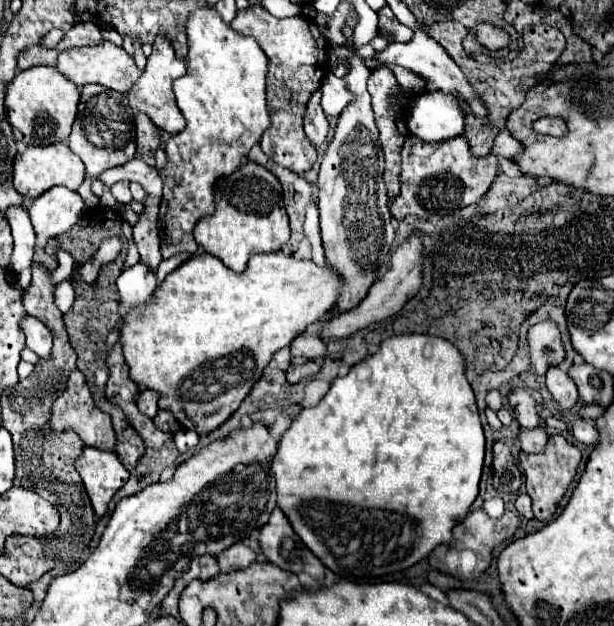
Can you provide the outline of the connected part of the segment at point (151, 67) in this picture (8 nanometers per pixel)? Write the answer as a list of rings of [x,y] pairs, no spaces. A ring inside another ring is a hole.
[[[157,36],[153,42],[153,52],[147,58],[145,72],[141,74],[137,84],[127,92],[129,106],[139,112],[145,112],[157,128],[161,128],[169,134],[179,134],[185,128],[185,120],[175,104],[175,94],[173,94],[171,86],[173,86],[173,80],[183,76],[183,72],[185,72],[185,62],[179,56],[175,56],[171,42],[165,36]]]

